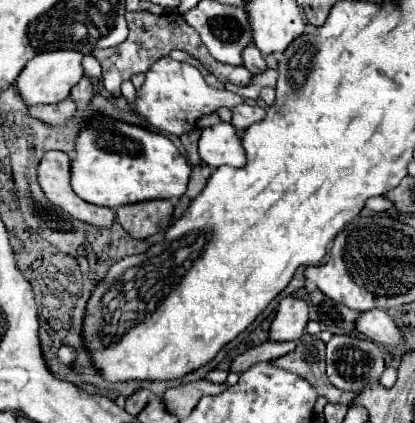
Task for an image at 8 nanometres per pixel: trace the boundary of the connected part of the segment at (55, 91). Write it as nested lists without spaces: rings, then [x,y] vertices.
[[[52,51],[52,53],[42,53],[30,59],[30,63],[24,67],[24,71],[16,79],[16,89],[18,95],[22,97],[26,107],[36,107],[36,105],[52,105],[60,103],[70,95],[70,89],[82,79],[82,53],[74,51]]]

